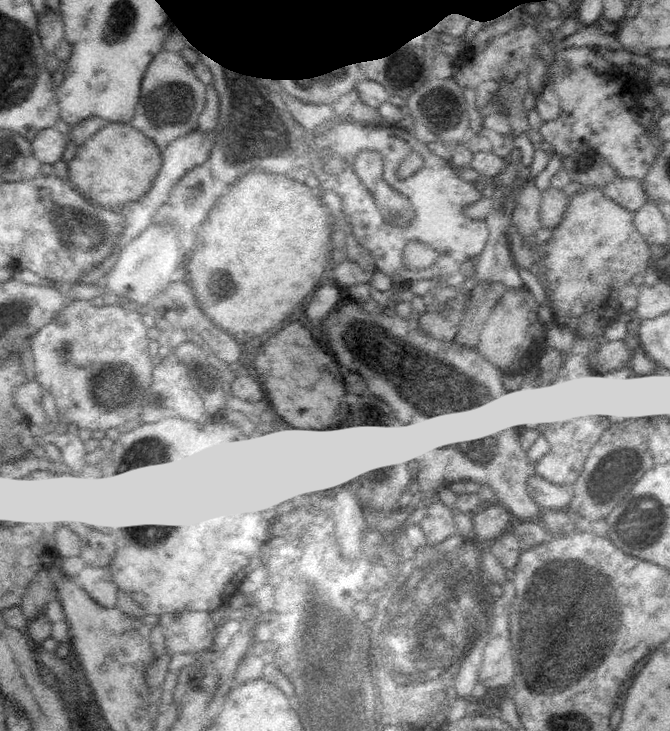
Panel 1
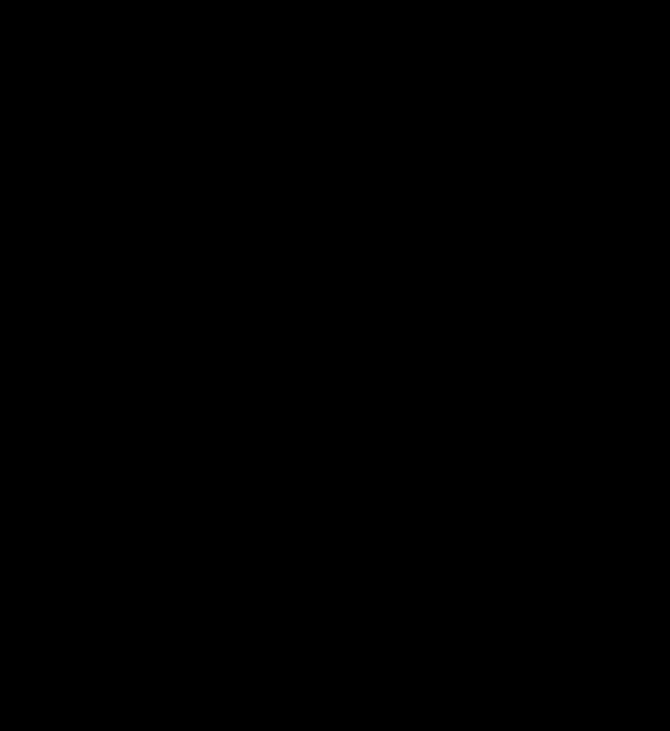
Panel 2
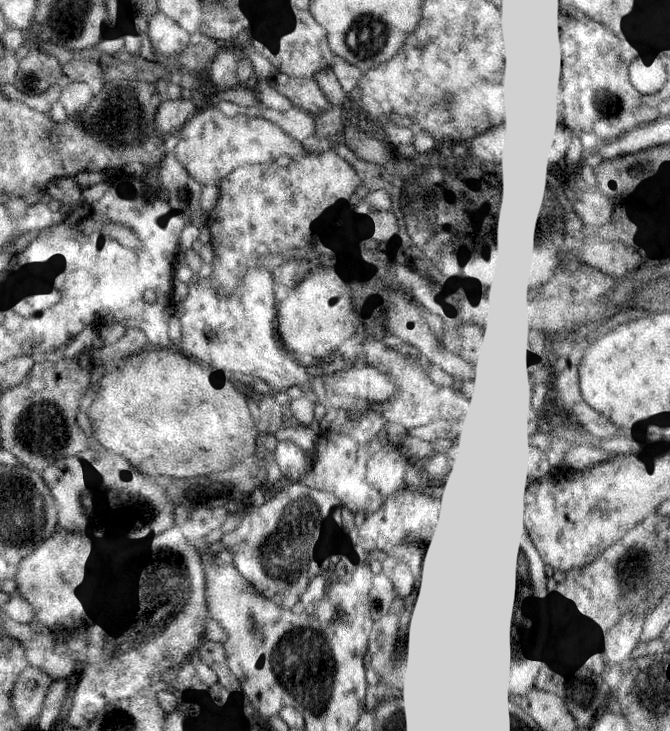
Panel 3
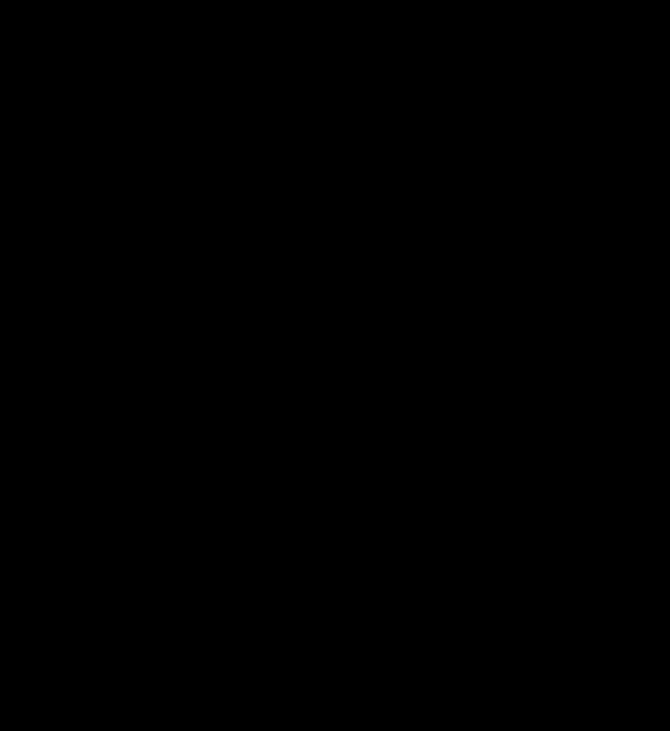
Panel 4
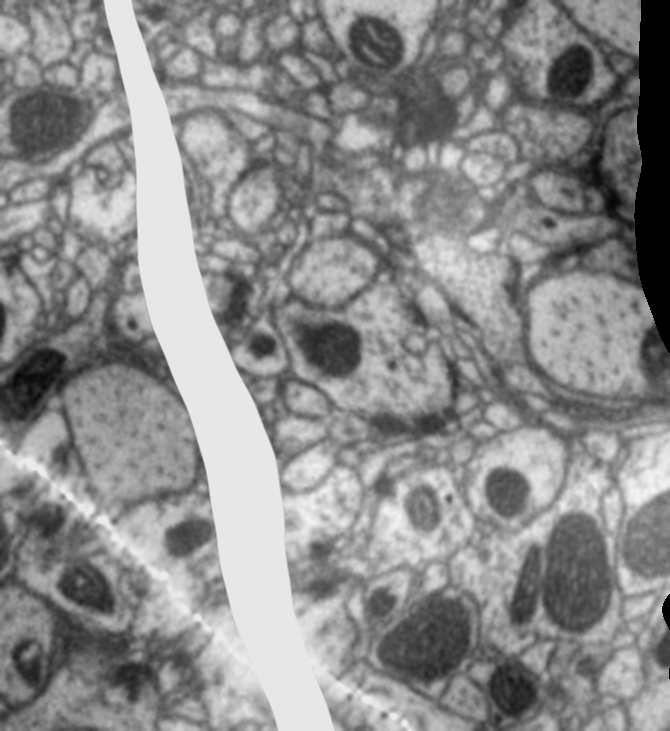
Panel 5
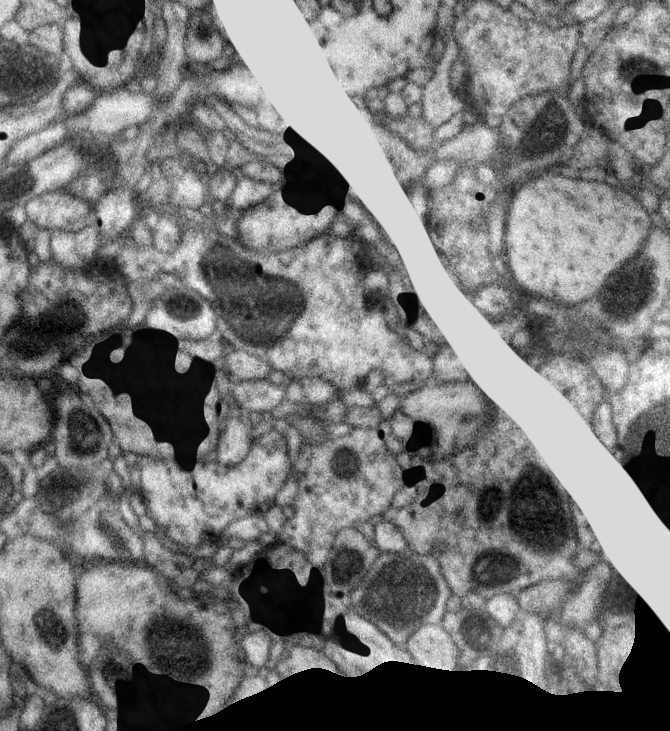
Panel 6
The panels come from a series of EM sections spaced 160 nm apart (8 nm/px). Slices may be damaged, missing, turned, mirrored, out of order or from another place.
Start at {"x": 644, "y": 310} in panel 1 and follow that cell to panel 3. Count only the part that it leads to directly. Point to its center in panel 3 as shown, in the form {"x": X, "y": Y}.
{"x": 166, "y": 38}

